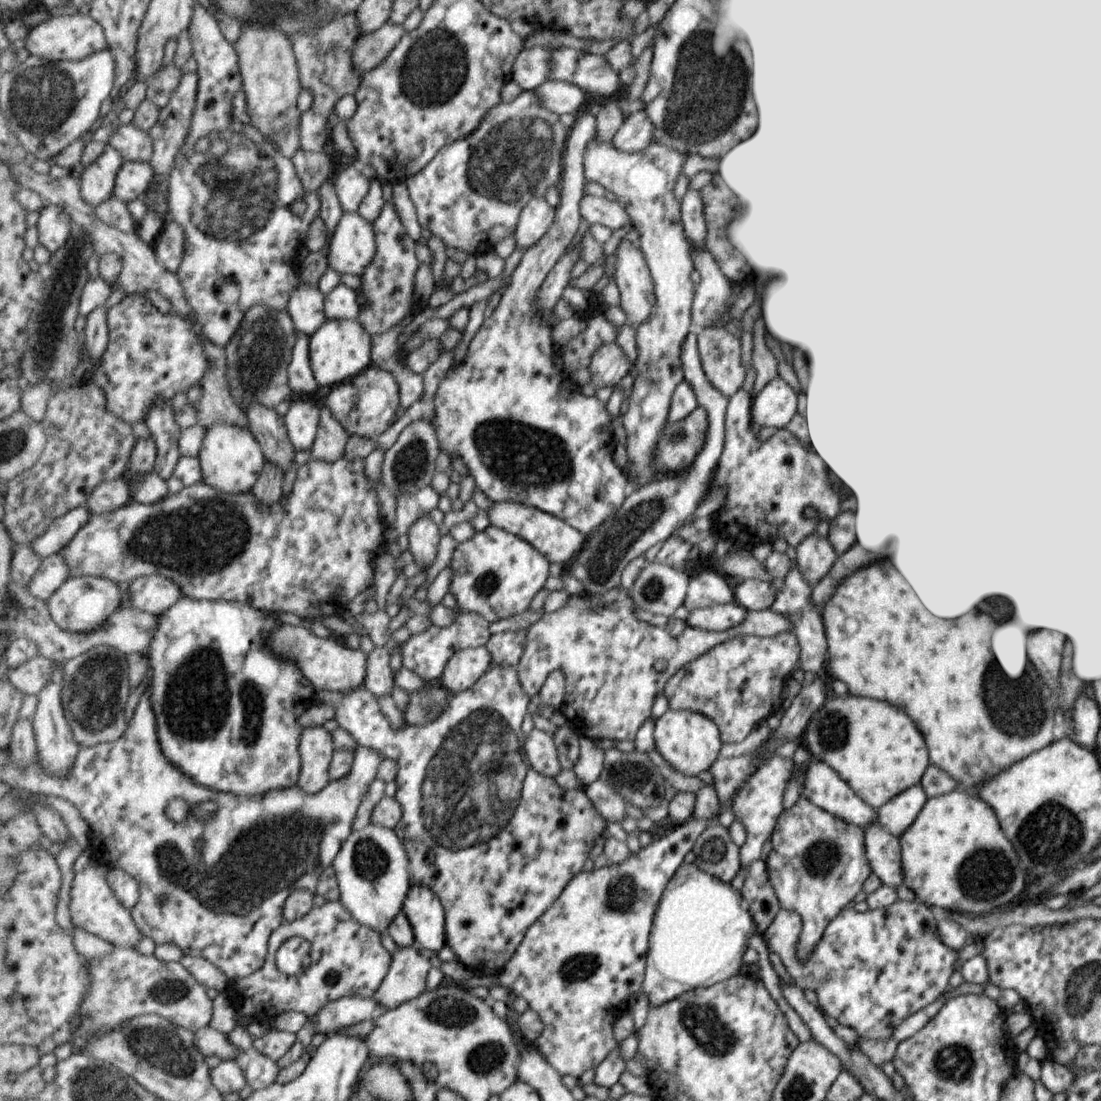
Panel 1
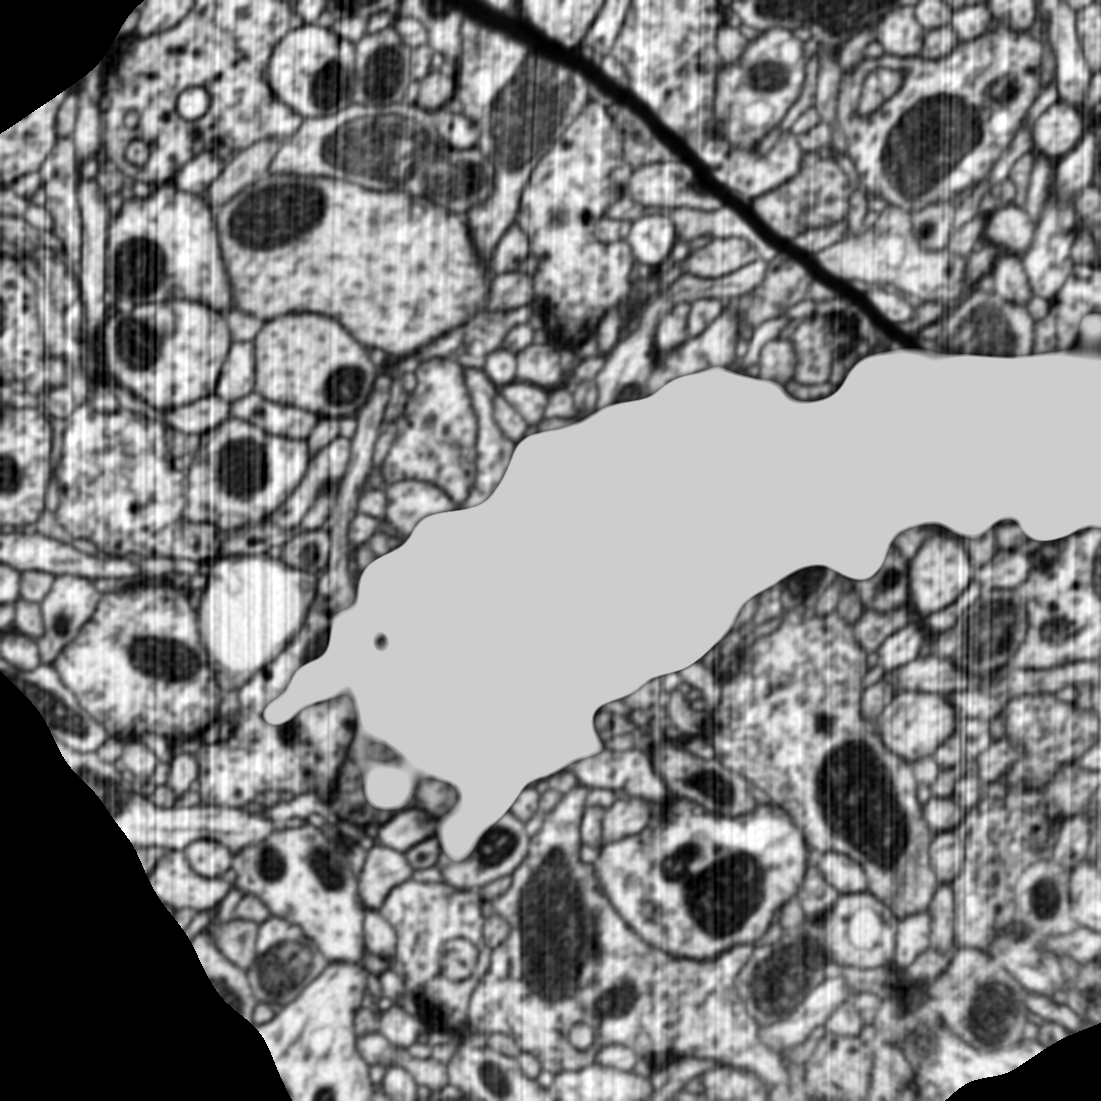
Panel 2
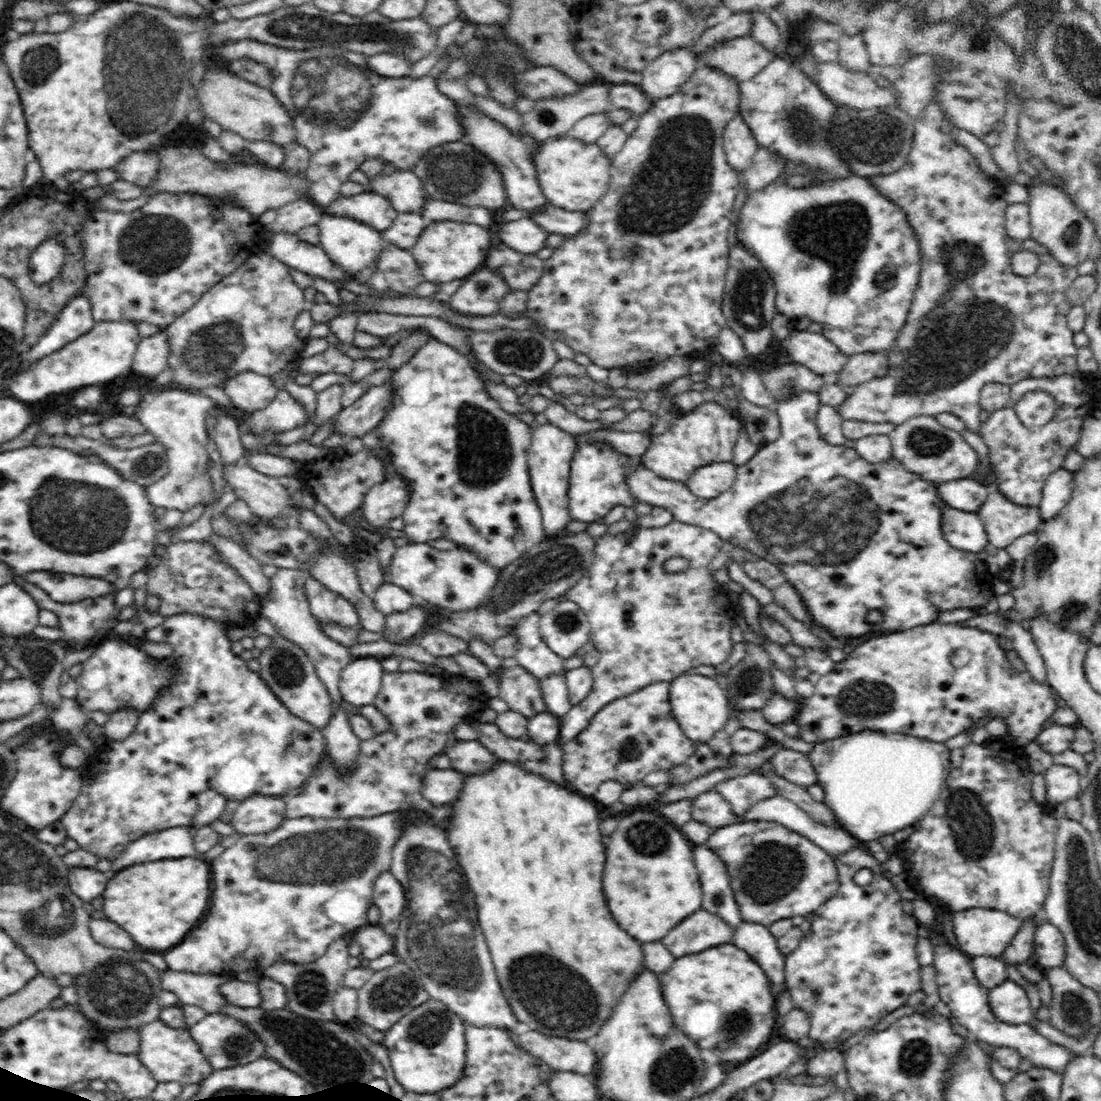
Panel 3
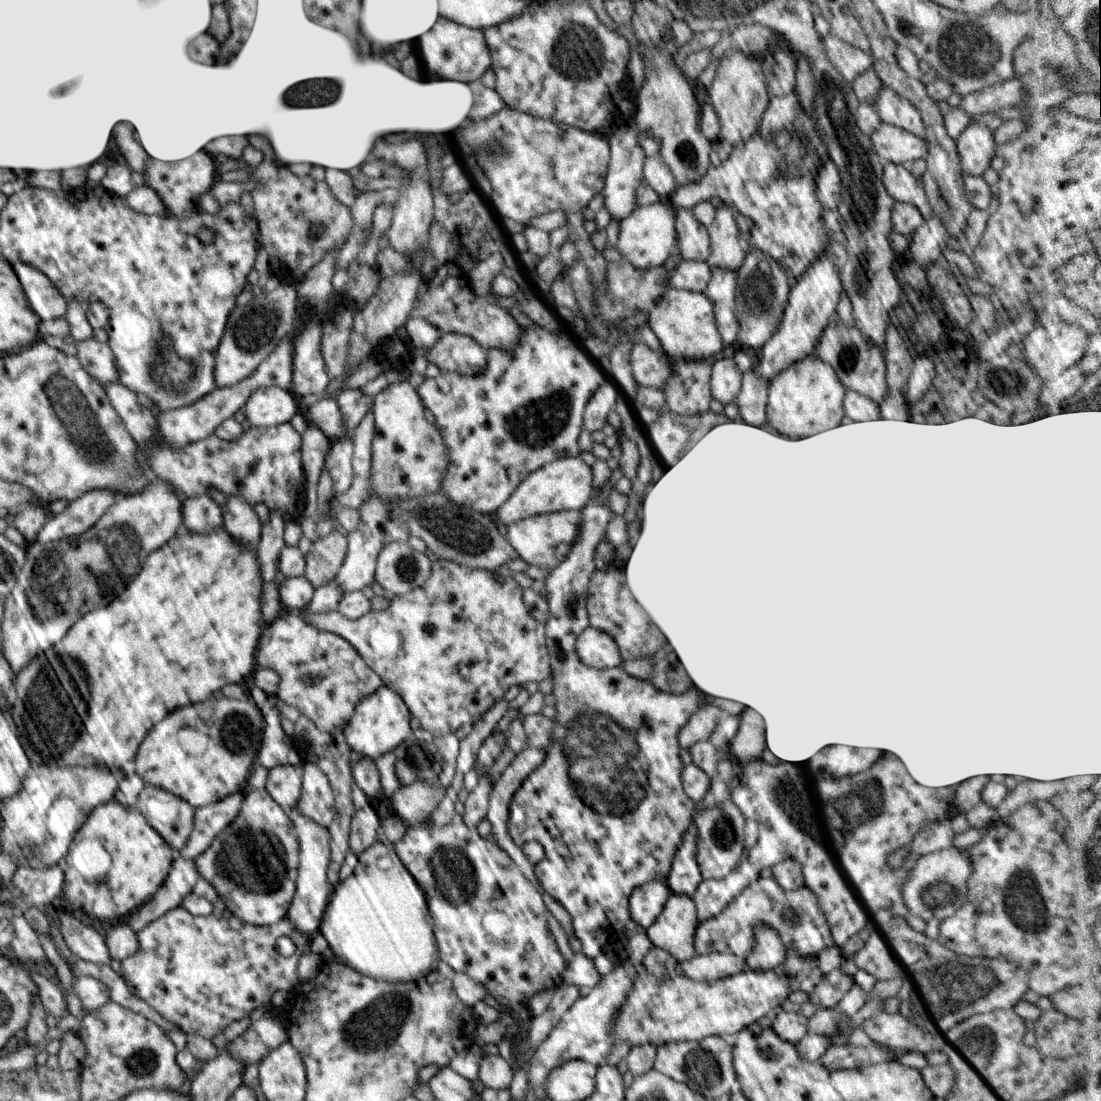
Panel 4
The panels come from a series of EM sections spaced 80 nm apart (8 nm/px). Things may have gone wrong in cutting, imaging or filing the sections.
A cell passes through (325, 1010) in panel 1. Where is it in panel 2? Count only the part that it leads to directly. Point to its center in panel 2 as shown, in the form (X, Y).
(379, 938)

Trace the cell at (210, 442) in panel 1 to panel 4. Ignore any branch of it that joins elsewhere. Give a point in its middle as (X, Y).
(807, 401)

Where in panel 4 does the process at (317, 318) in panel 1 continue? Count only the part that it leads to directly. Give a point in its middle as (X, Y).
(726, 253)

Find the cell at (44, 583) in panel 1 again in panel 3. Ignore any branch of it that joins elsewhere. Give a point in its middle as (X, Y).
(742, 58)

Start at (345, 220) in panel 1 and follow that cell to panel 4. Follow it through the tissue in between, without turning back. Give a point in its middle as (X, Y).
(647, 239)

